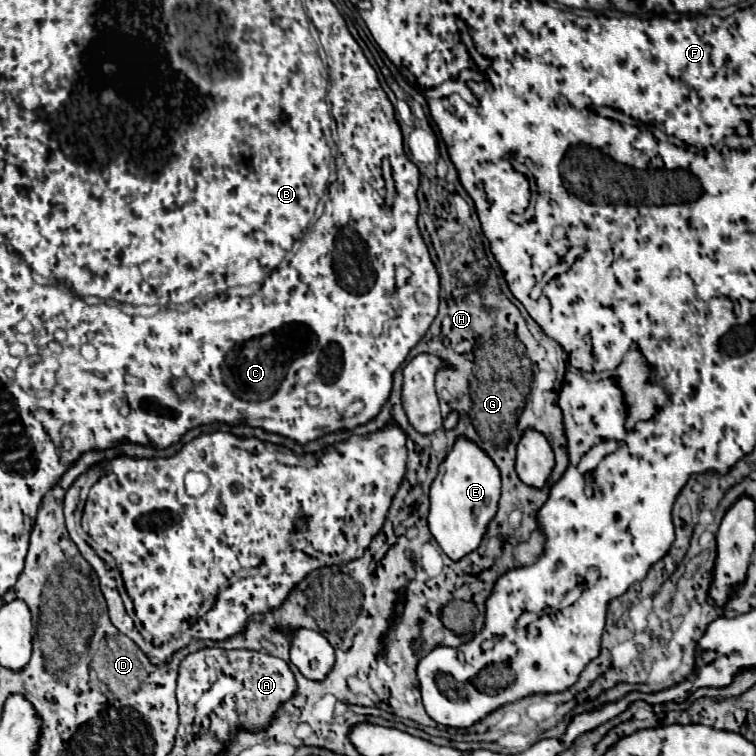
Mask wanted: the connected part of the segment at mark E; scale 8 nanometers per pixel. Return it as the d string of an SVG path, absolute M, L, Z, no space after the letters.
M457 438L455 446L439 466L439 474L431 484L429 530L441 550L459 562L481 544L489 522L495 518L501 496L501 478L493 460L471 440Z

